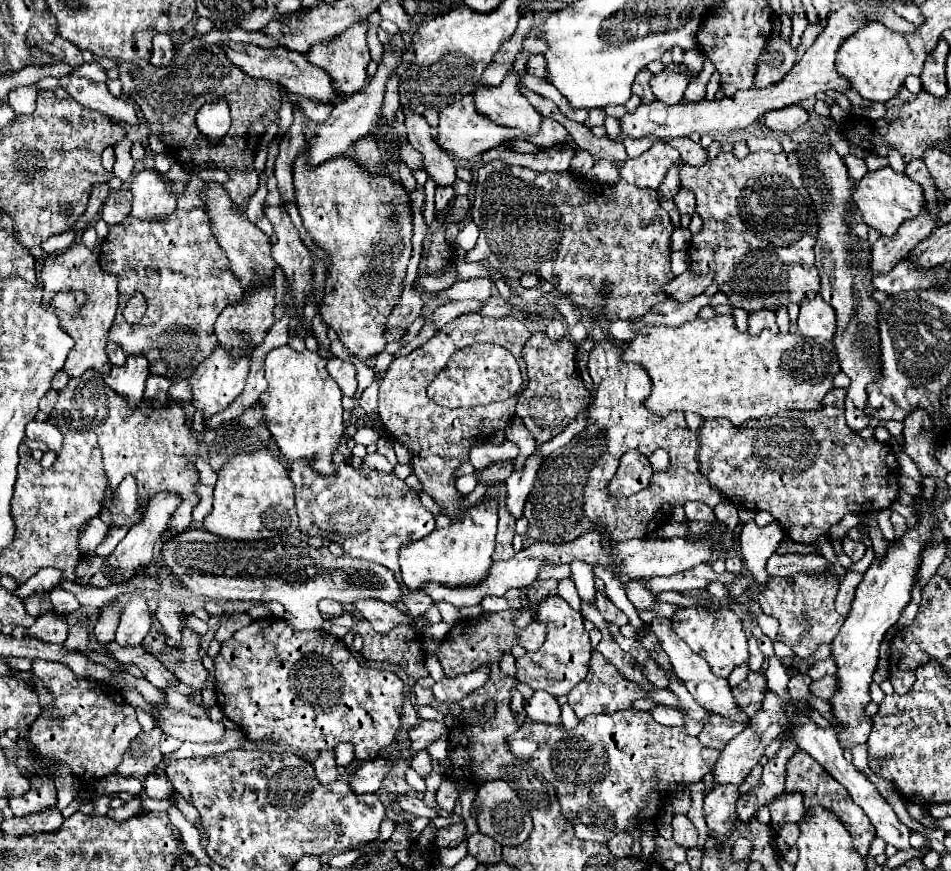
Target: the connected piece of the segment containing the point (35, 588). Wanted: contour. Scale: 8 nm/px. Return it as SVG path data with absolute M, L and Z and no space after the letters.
M43 568L35 576L31 576L25 584L19 584L13 590L13 596L17 596L19 600L25 600L31 594L51 592L57 586L57 582L61 582L61 572L57 572L55 568Z

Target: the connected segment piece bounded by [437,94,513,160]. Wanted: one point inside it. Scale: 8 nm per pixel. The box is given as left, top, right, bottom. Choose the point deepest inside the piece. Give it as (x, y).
(462, 133)

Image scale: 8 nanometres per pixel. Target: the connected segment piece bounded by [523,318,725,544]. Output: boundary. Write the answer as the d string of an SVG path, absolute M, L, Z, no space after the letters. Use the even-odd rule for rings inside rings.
M599 318L591 322L591 336L595 340L595 348L589 354L593 394L587 426L575 434L569 444L549 454L523 508L523 516L529 522L527 536L537 542L563 544L597 528L605 528L615 540L645 538L649 532L661 528L661 524L667 524L673 508L679 504L683 506L689 500L697 500L715 508L725 500L699 472L697 434L687 428L685 416L671 412L665 420L657 420L653 412L639 404L645 402L645 396L651 392L649 376L645 376L637 364L621 364L621 348L601 330ZM657 448L669 452L669 468L653 472L645 490L627 498L607 492L619 468L619 460L627 450L639 450L643 456L651 456Z

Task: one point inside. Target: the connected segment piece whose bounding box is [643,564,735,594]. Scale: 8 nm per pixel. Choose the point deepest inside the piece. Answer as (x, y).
(697, 578)

